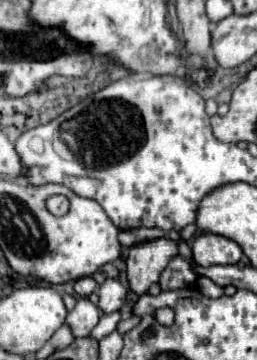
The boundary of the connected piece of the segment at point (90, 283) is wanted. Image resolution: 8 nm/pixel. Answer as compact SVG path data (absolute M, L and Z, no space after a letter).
M82 277L82 279L78 279L76 283L74 283L74 291L76 291L76 295L80 295L80 297L88 297L94 289L96 289L96 281L92 279L92 277Z

